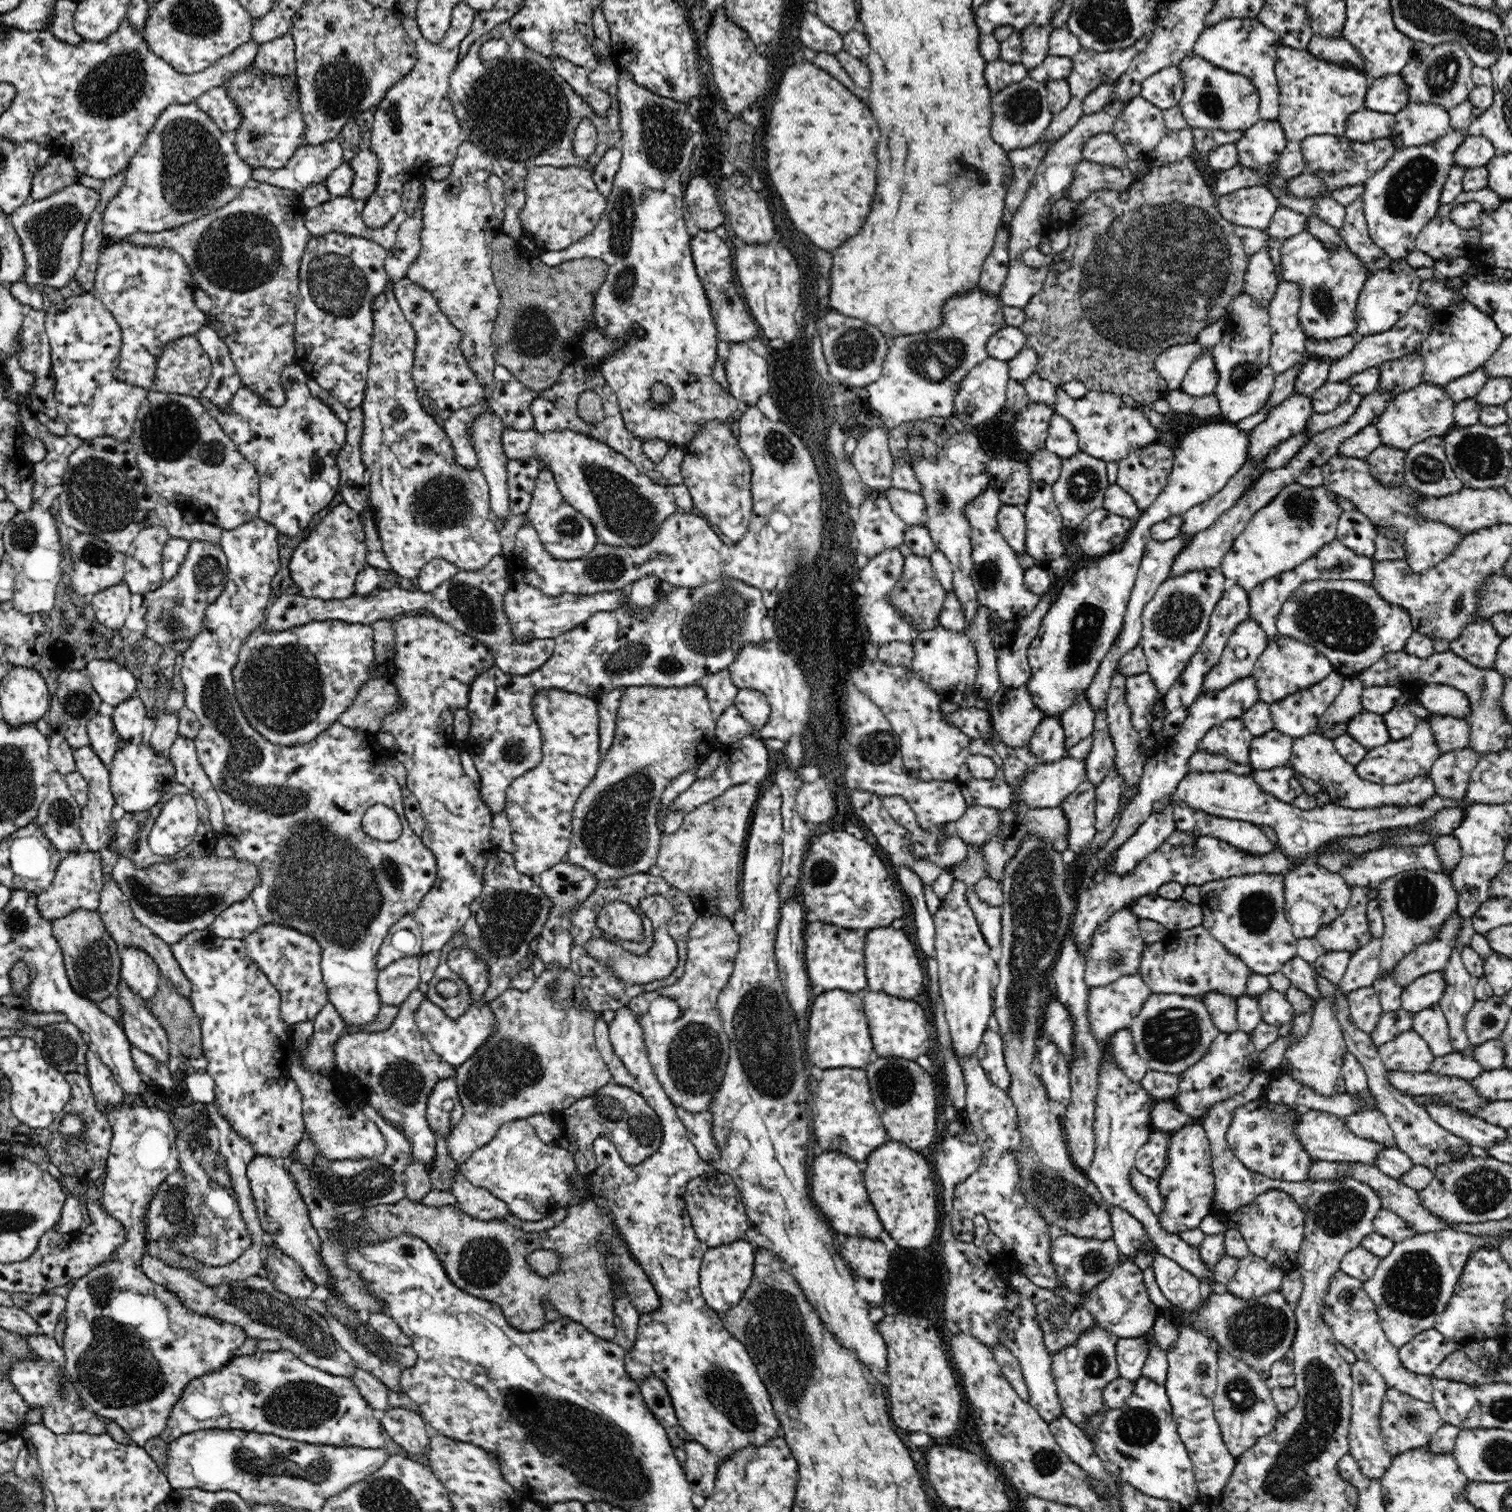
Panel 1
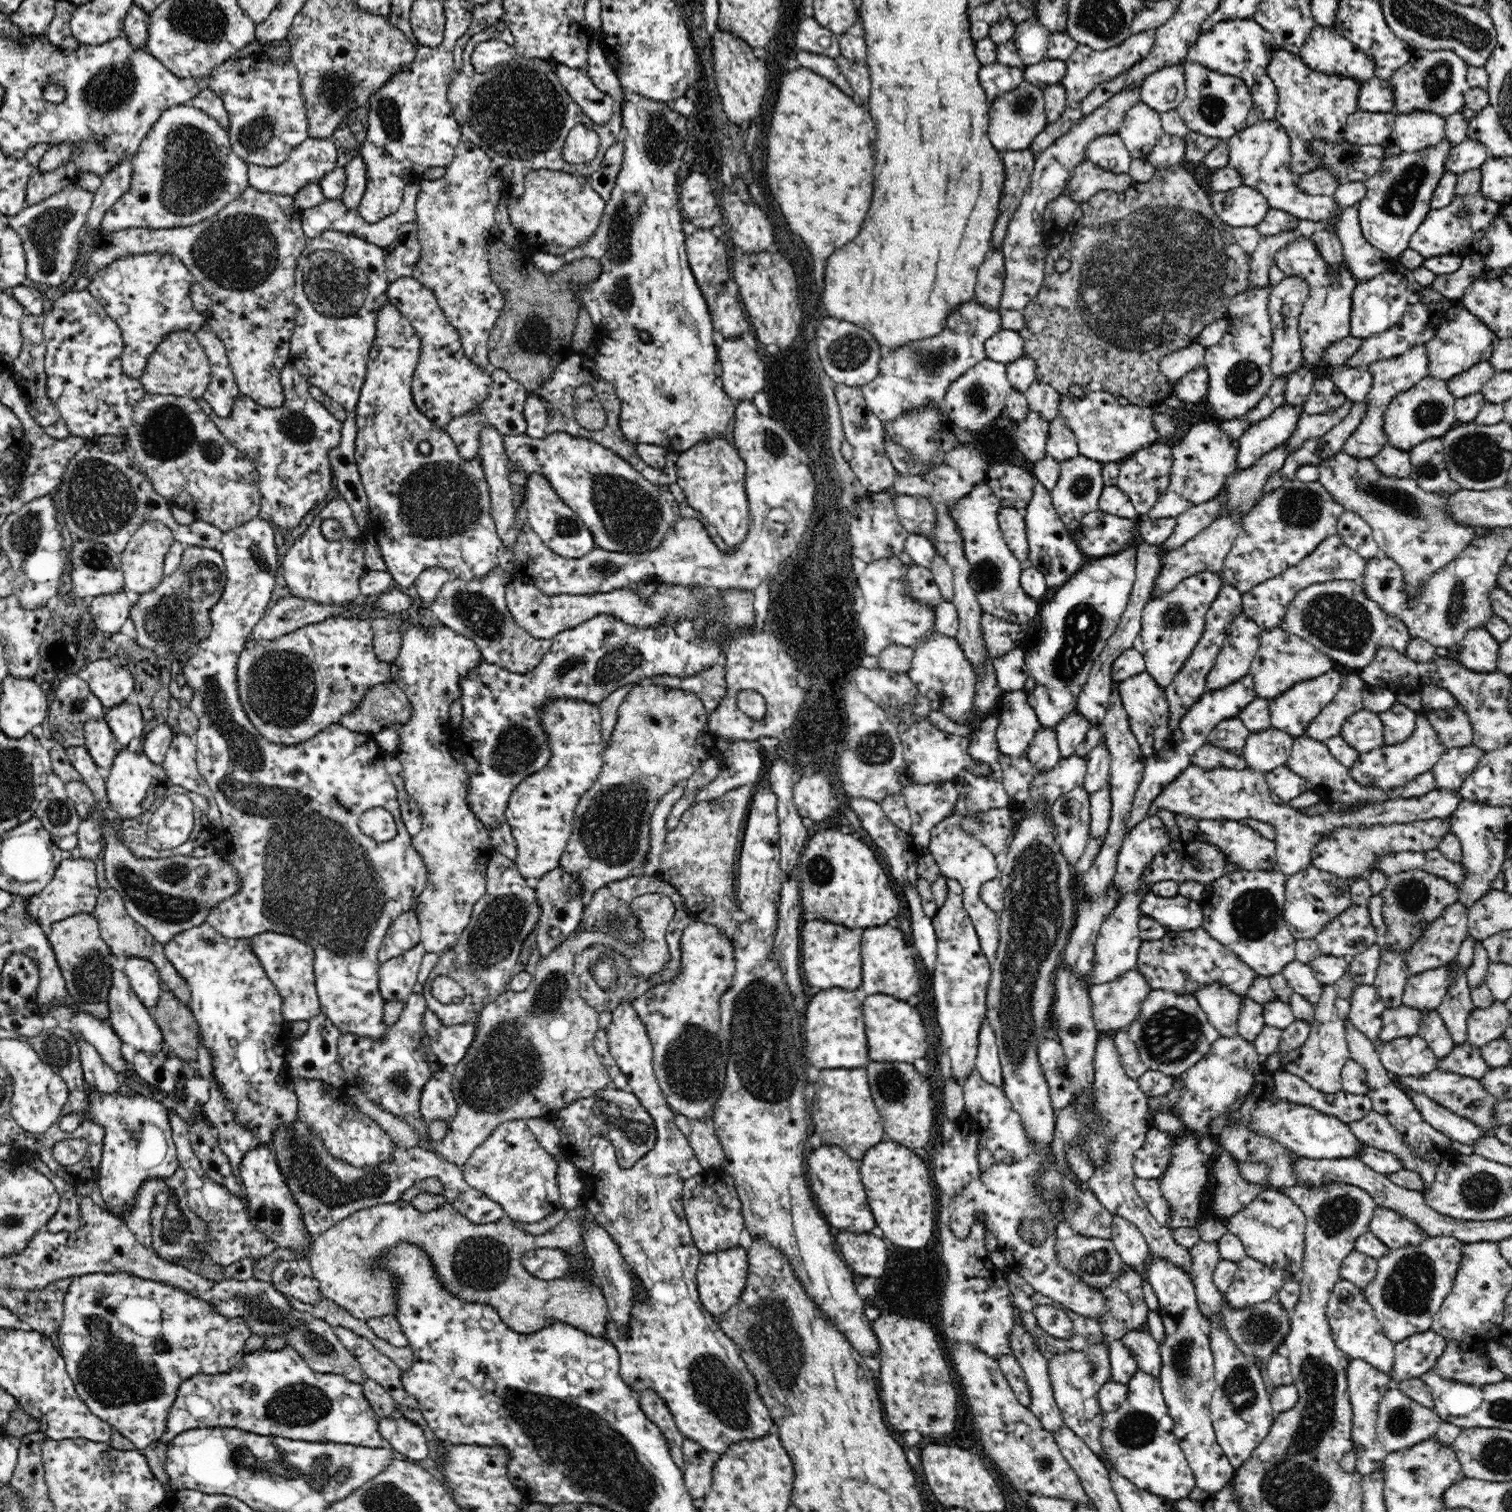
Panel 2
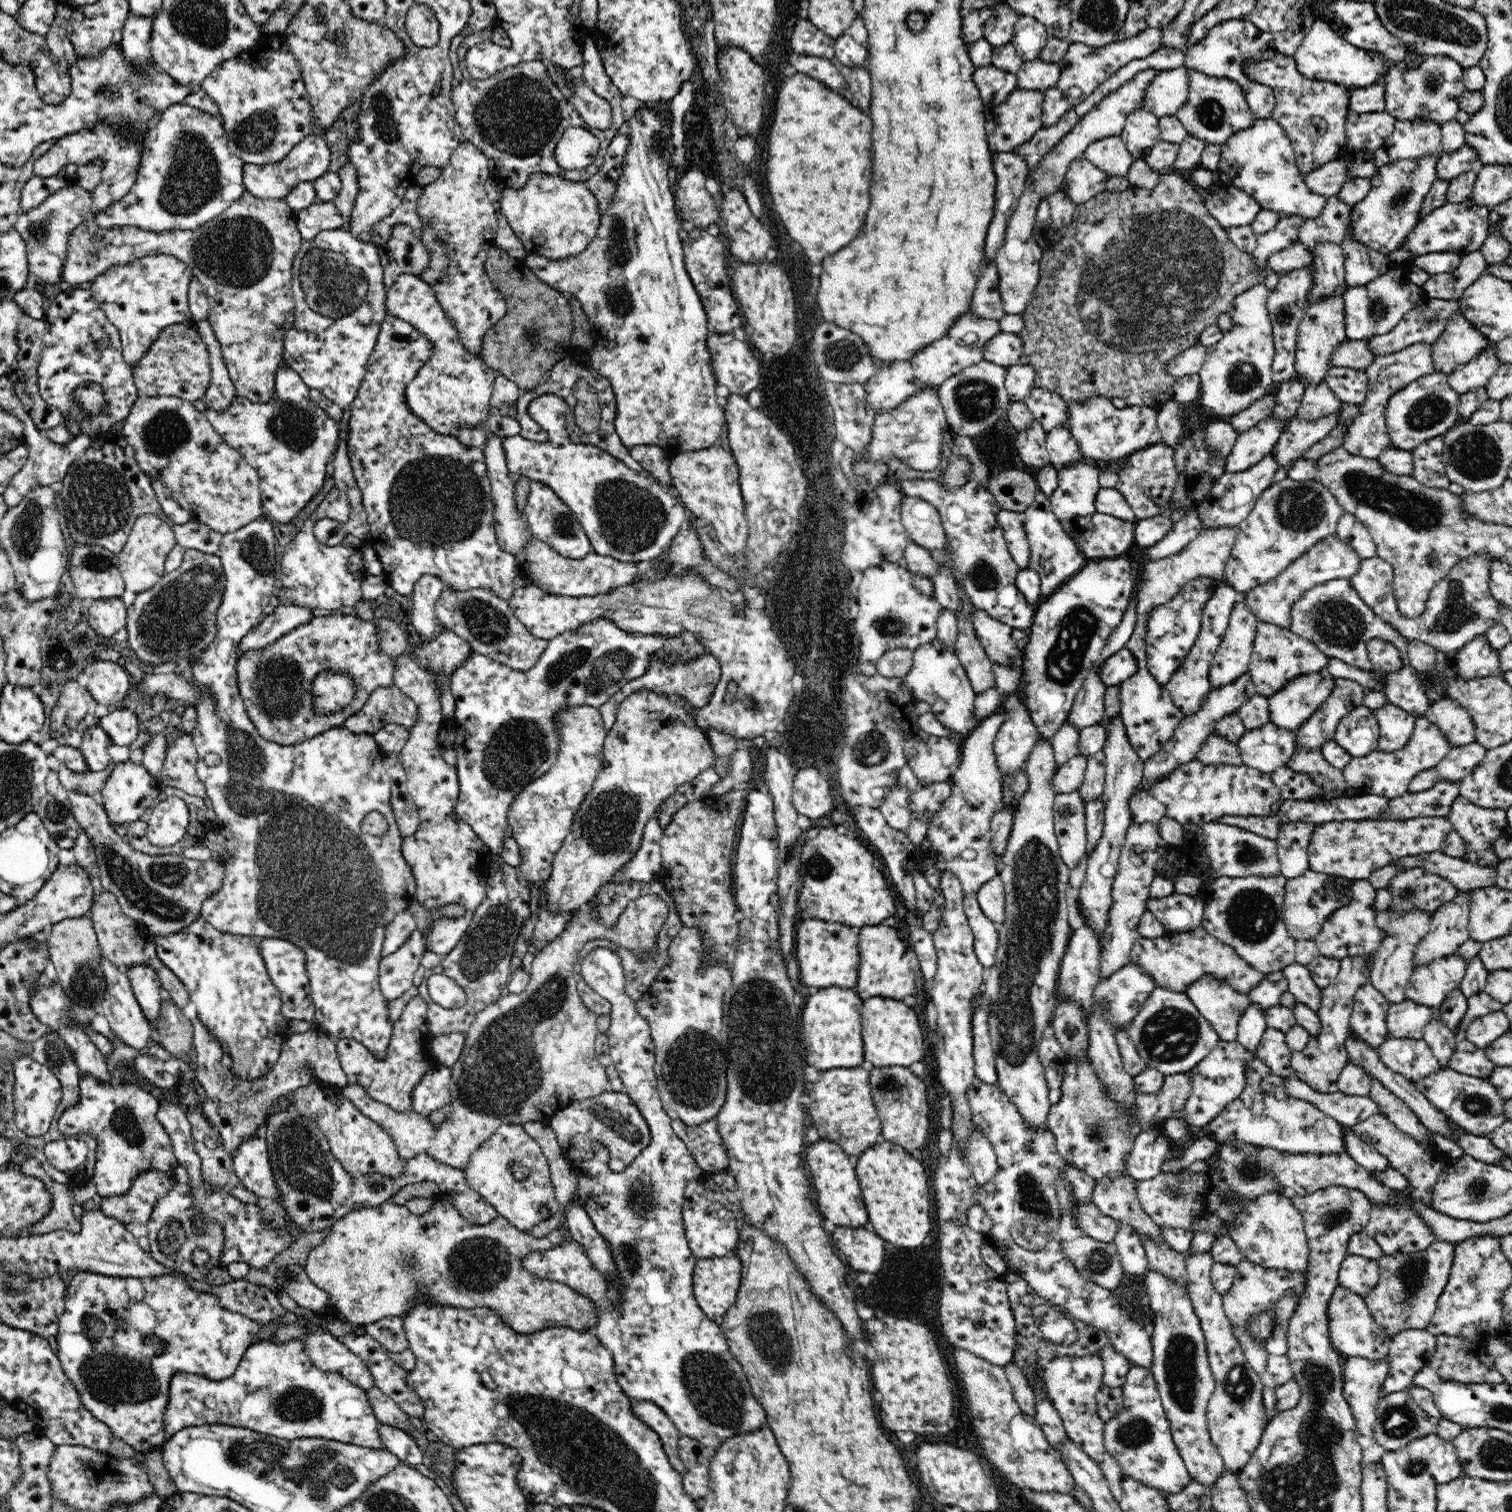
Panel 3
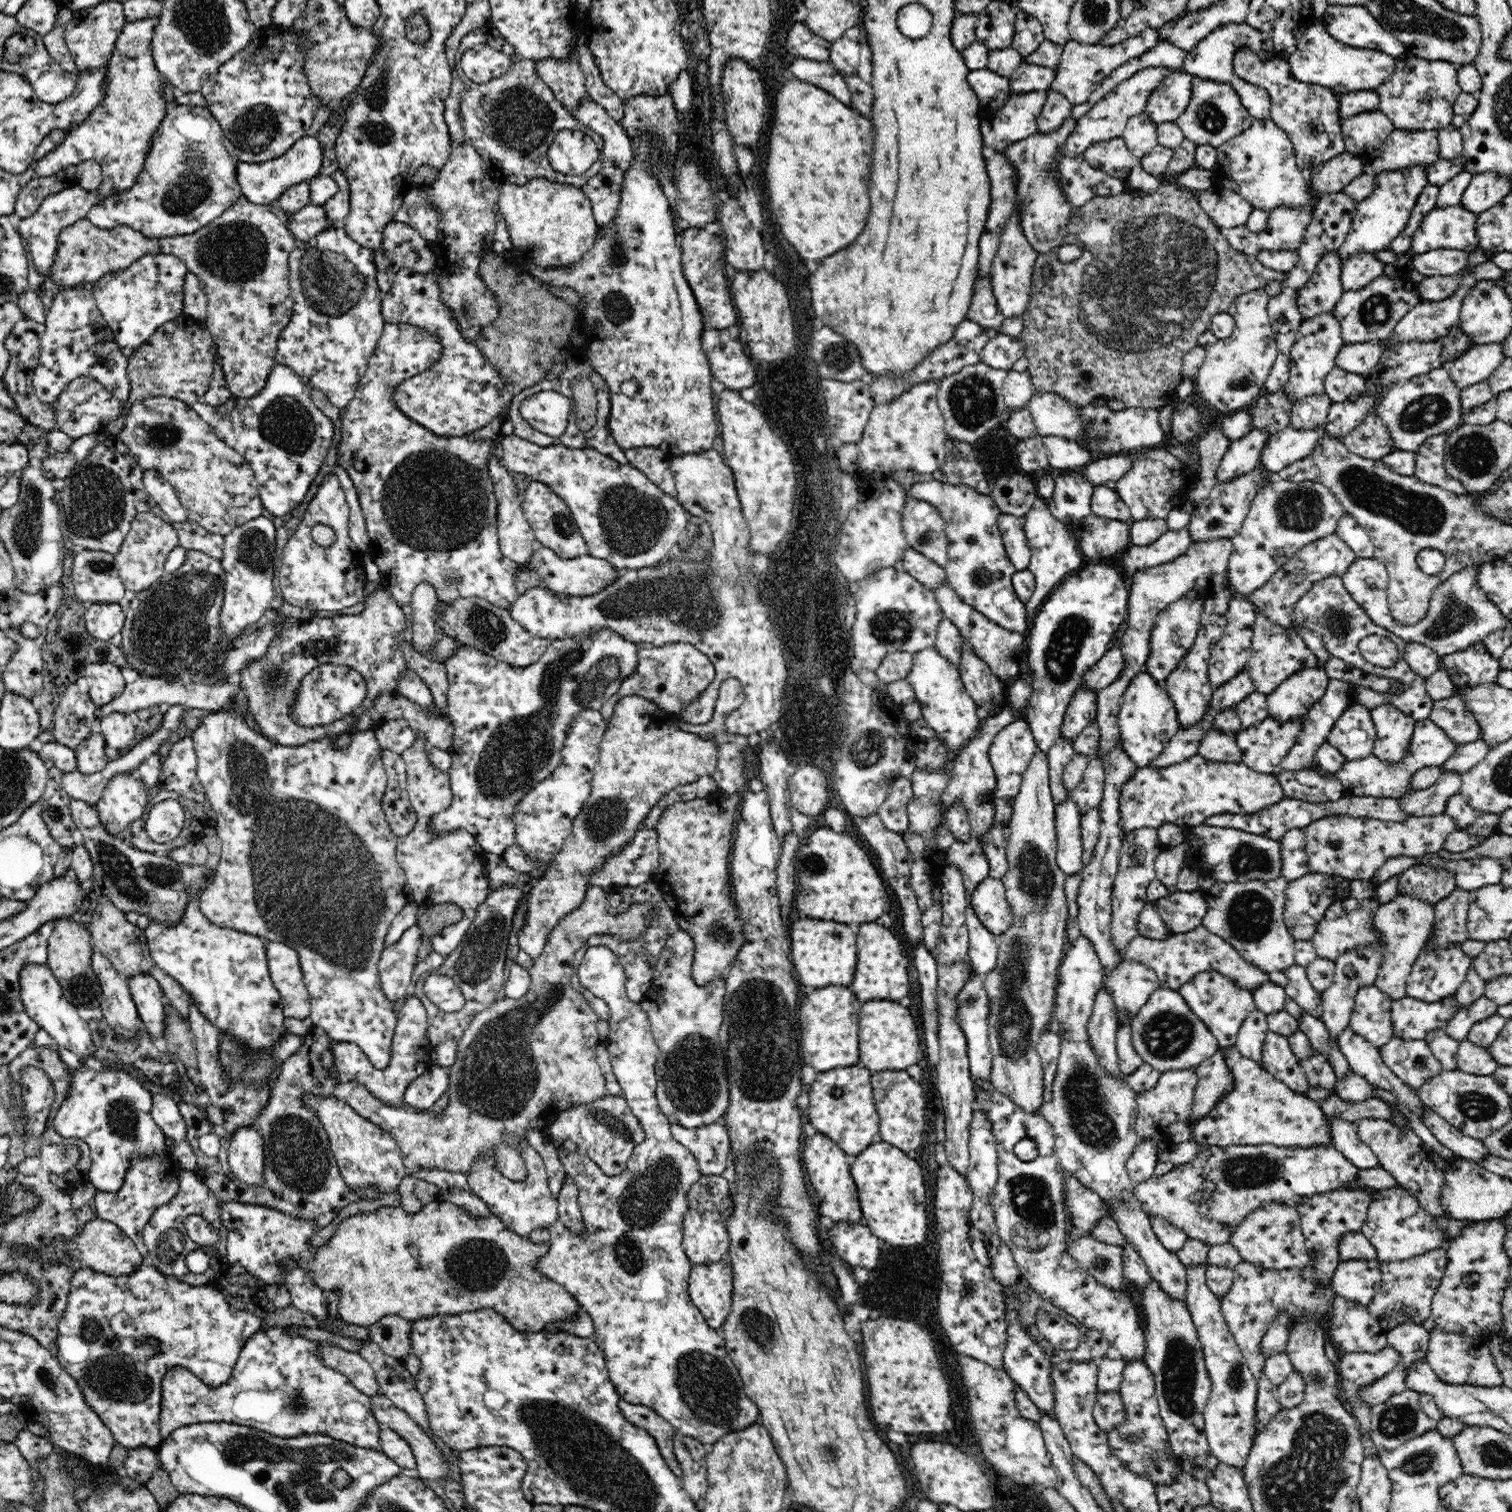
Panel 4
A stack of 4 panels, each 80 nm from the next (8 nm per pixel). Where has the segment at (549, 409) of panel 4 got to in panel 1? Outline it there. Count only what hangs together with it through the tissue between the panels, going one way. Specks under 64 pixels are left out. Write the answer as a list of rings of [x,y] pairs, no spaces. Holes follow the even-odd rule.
[[[505,429],[502,440],[509,459],[537,458],[547,466],[565,502],[593,524],[597,542],[642,546],[656,536],[668,516],[679,510],[674,495],[665,486],[652,482],[631,460],[595,438],[570,430],[540,434],[533,429]]]

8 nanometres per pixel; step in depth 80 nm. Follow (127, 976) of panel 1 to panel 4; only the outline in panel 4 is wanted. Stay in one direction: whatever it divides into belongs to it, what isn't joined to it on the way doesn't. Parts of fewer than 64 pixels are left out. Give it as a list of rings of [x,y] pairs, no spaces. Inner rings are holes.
[[[148,973],[136,974],[128,980],[129,989],[135,1002],[139,1018],[152,1038],[164,1035],[164,1006],[166,996],[158,981]]]

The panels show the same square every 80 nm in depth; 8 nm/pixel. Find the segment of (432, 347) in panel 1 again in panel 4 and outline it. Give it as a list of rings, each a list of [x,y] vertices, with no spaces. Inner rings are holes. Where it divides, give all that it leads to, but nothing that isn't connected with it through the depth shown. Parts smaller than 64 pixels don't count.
[[[410,268],[400,269],[394,284],[382,298],[382,317],[387,324],[410,324],[436,335],[443,356],[428,370],[395,386],[393,397],[396,406],[408,419],[424,426],[438,436],[472,434],[490,424],[504,408],[509,407],[514,384],[503,378],[496,367],[486,361],[479,347],[469,342],[451,309],[441,298],[439,279],[434,273],[416,273]]]

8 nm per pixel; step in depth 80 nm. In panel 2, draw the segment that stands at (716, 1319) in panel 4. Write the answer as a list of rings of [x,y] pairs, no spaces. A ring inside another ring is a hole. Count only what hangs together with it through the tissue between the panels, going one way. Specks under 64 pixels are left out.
[[[736,1246],[729,1250],[704,1254],[697,1269],[697,1289],[700,1300],[709,1314],[719,1319],[730,1307],[737,1304],[742,1291],[746,1288],[746,1280],[748,1280],[746,1248]]]

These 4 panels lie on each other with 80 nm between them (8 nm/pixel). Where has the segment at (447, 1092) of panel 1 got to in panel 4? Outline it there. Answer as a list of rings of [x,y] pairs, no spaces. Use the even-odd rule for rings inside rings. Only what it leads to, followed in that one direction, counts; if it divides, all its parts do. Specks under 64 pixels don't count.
[[[434,1063],[422,1076],[410,1082],[403,1100],[413,1109],[427,1111],[448,1090],[448,1069]]]

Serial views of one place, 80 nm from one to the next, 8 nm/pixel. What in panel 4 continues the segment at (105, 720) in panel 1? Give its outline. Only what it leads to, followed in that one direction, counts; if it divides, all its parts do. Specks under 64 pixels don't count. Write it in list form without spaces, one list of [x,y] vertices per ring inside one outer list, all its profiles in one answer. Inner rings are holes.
[[[101,733],[93,734],[84,739],[82,744],[76,747],[75,755],[78,759],[78,770],[82,775],[90,775],[101,772],[110,759],[106,756],[106,743]]]

